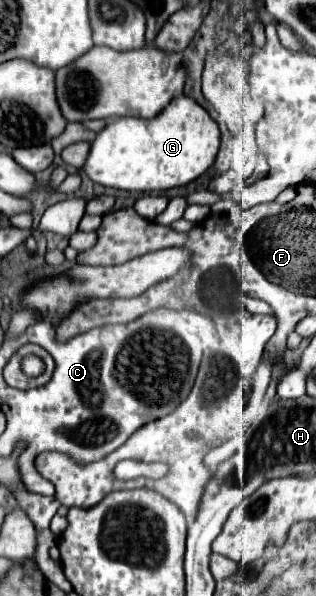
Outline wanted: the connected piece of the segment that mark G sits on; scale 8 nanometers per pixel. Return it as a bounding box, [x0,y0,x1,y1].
[82,96,220,192]

